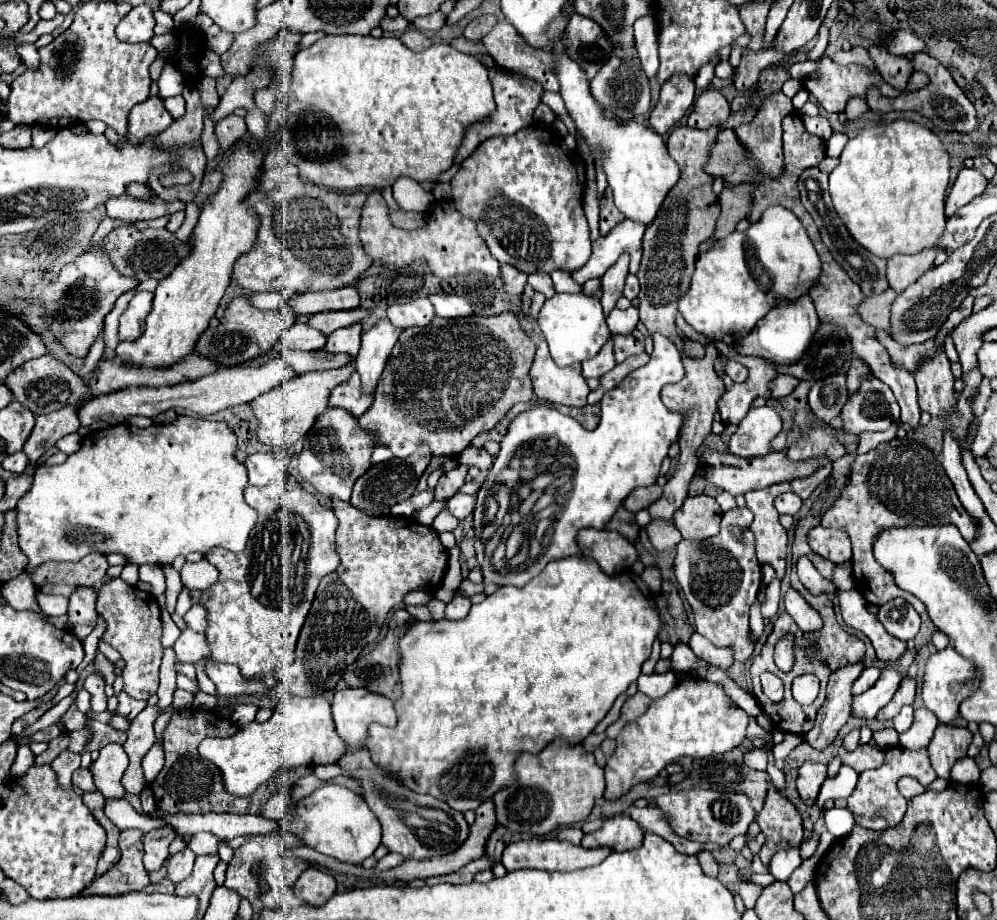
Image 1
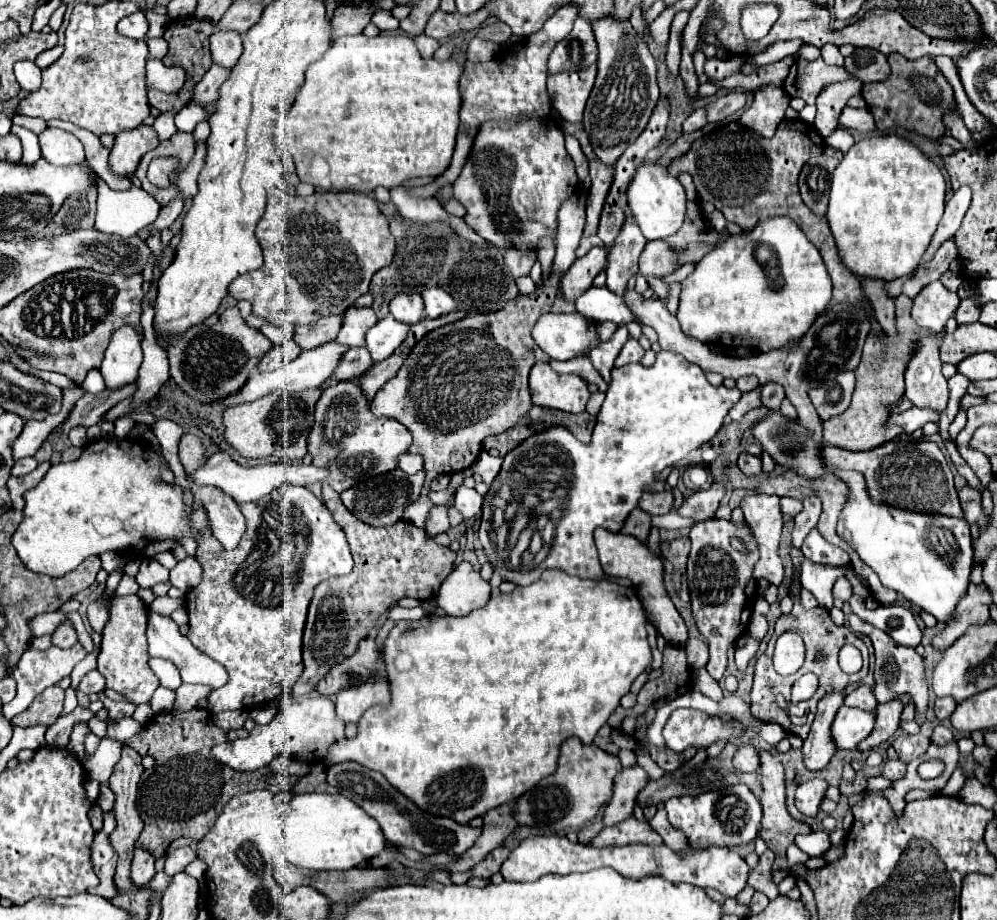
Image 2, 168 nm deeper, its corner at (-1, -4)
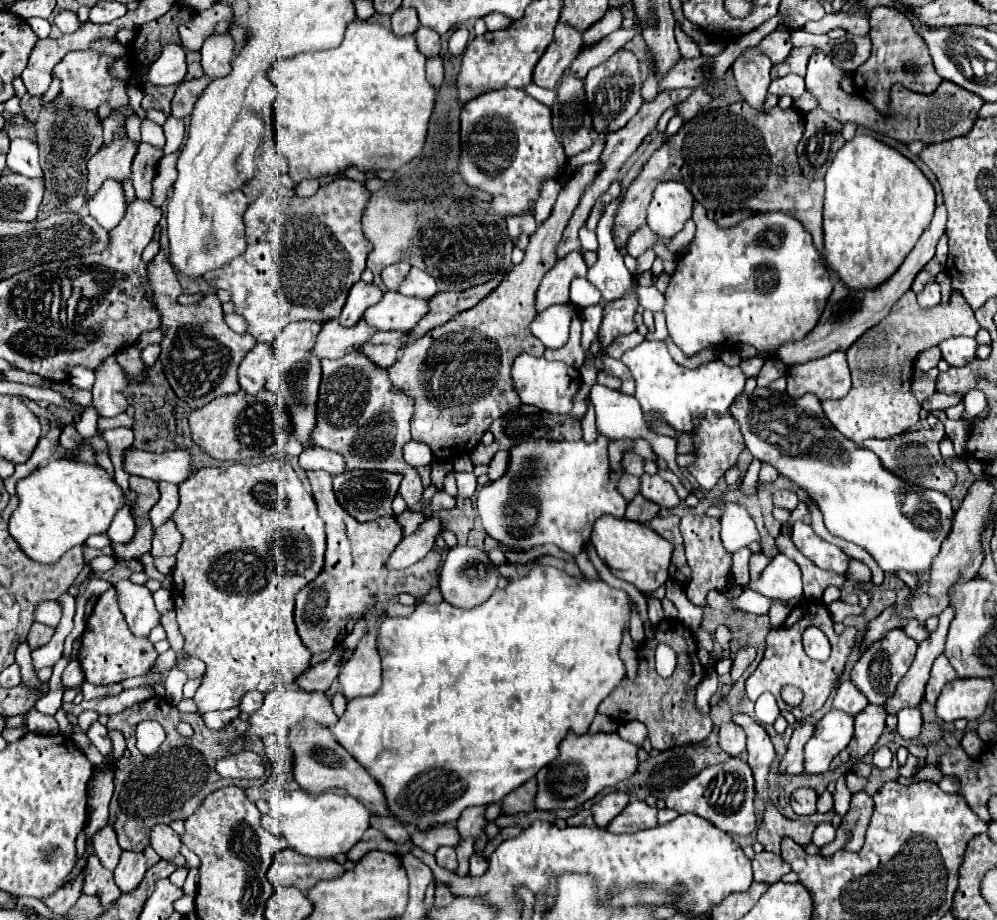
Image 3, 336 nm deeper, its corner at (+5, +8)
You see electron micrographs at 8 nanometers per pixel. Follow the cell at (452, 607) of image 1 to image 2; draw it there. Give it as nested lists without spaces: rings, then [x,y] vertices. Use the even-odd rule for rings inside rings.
[[[462,561],[454,567],[450,577],[440,587],[436,603],[454,617],[468,615],[470,611],[486,605],[490,599],[490,585],[484,581],[470,563]]]

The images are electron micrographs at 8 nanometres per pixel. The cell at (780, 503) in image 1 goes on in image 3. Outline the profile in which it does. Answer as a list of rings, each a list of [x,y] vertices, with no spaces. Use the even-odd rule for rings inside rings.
[[[776,491],[774,493],[774,507],[794,511],[798,505],[798,495],[792,491]]]

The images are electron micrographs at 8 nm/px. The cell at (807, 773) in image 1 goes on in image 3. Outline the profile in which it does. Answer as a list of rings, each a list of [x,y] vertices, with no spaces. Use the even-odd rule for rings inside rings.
[[[798,789],[792,797],[792,809],[796,815],[812,815],[816,813],[816,793],[814,789]]]

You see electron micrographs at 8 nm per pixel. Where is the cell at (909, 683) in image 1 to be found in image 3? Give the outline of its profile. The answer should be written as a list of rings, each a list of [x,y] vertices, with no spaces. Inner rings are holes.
[[[868,705],[856,719],[854,719],[854,737],[850,745],[836,757],[834,765],[844,763],[848,759],[862,759],[874,743],[880,739],[884,727],[886,727],[886,717],[884,717],[884,707],[880,705]]]

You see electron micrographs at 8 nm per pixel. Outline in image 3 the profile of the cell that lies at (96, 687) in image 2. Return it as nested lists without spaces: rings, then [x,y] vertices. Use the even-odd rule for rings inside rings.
[[[72,659],[70,663],[68,663],[68,667],[64,669],[64,673],[62,673],[62,683],[66,685],[66,687],[80,687],[82,683],[84,683],[84,673],[82,673],[82,669],[80,669],[80,663],[76,661],[76,659]]]

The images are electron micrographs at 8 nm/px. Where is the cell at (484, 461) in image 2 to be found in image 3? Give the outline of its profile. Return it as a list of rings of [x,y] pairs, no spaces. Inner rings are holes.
[[[498,451],[498,453],[494,455],[490,467],[488,467],[488,477],[490,477],[490,481],[496,481],[496,479],[504,477],[506,471],[508,471],[508,463],[510,463],[508,451]]]

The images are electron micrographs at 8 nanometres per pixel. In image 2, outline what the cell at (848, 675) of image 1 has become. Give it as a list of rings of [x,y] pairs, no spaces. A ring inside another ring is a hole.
[[[844,691],[826,693],[818,703],[818,711],[816,711],[810,735],[804,739],[804,745],[802,745],[804,765],[810,771],[818,771],[826,767],[836,751],[830,727],[832,727],[836,711],[842,705],[844,705]]]

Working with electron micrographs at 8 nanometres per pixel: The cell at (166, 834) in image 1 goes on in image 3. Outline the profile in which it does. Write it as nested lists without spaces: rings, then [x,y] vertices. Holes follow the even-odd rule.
[[[124,851],[118,867],[114,869],[114,883],[118,885],[118,889],[122,893],[130,893],[140,885],[146,869],[148,869],[148,865],[146,865],[146,857],[142,853]]]

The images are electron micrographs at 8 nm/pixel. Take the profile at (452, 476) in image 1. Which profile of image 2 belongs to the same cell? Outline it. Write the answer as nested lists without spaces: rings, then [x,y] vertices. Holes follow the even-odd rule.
[[[452,501],[450,503],[444,503],[444,505],[436,505],[432,507],[432,511],[428,513],[428,519],[426,519],[426,533],[432,537],[436,533],[446,533],[448,531],[448,509],[450,509]]]

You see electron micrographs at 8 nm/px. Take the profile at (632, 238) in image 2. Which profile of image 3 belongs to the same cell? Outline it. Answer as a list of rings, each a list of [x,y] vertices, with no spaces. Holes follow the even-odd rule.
[[[734,103],[720,109],[710,109],[684,123],[682,129],[670,137],[644,165],[640,175],[626,191],[624,205],[620,205],[614,221],[614,233],[620,243],[646,223],[646,209],[652,193],[662,181],[680,181],[688,187],[698,203],[706,209],[732,213],[736,209],[754,211],[782,211],[798,217],[812,233],[814,245],[822,253],[822,205],[824,181],[806,179],[796,159],[796,145],[804,133],[804,115],[796,109],[782,111],[774,107],[770,113],[760,113],[748,103]],[[782,163],[786,179],[778,181],[776,167]]]

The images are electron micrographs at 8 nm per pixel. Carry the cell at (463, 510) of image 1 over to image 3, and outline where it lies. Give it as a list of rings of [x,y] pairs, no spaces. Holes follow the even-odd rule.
[[[456,473],[458,497],[472,497],[476,491],[476,475],[474,473]]]

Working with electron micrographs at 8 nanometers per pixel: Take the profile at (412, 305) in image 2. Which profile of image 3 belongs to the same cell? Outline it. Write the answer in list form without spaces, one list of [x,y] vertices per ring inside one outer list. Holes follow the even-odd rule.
[[[400,261],[400,263],[394,263],[394,265],[384,267],[384,271],[382,271],[382,281],[384,281],[384,285],[386,285],[390,291],[396,291],[396,285],[400,285],[400,281],[402,281],[404,275],[408,273],[408,269],[410,269],[408,261]]]

